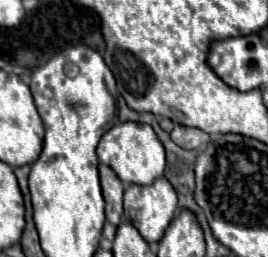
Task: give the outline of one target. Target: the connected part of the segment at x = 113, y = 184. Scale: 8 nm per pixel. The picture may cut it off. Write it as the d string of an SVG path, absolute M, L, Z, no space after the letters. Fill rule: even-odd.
M99 165L99 177L101 177L101 191L103 191L103 199L105 199L105 227L103 227L103 237L113 241L117 227L121 223L123 217L123 183L119 181L119 177L113 173L111 167L107 165Z

